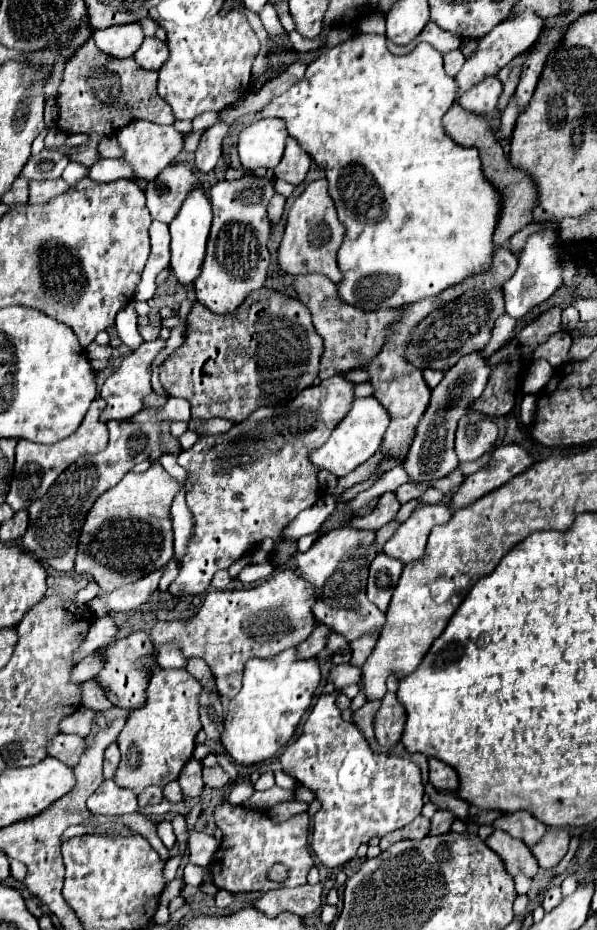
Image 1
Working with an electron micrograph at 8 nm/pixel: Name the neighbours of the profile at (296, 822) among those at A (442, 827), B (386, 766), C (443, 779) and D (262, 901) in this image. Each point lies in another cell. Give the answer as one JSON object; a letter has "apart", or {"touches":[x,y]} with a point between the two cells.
{"A":"apart","B":{"touches":[309,841]},"C":"apart","D":{"touches":[282,887]}}

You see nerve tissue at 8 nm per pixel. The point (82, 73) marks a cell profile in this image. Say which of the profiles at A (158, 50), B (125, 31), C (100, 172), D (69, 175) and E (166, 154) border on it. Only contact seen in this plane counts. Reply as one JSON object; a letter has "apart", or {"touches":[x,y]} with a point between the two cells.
{"A":{"touches":[142,67]},"B":{"touches":[106,53]},"C":{"touches":[93,162]},"D":{"touches":[78,161]},"E":{"touches":[146,120]}}

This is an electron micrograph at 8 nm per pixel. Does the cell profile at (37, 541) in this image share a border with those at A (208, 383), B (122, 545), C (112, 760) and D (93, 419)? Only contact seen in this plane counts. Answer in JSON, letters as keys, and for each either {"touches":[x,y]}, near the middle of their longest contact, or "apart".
{"A":{"touches":[186,400]},"B":{"touches":[87,512]},"C":"apart","D":{"touches":[71,464]}}

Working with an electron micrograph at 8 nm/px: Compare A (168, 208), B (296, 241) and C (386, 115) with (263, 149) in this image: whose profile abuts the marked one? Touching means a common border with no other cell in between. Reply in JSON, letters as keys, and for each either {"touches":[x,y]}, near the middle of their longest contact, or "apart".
{"A":"apart","B":"apart","C":{"touches":[278,118]}}

